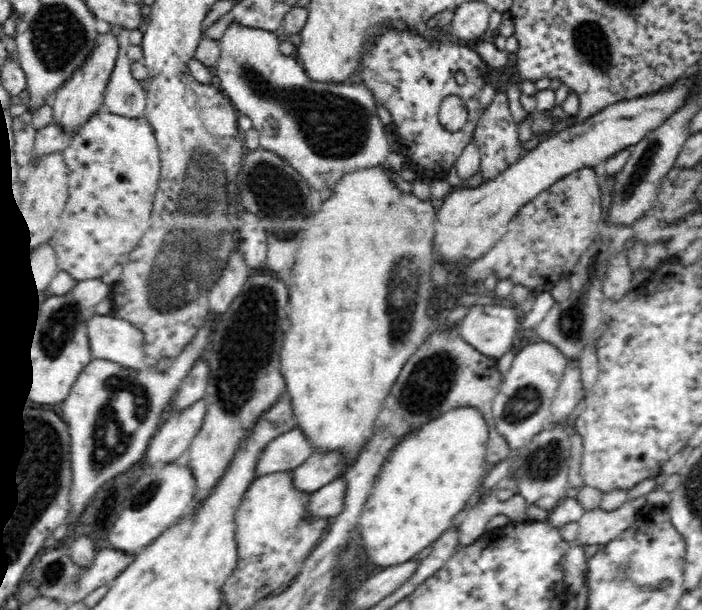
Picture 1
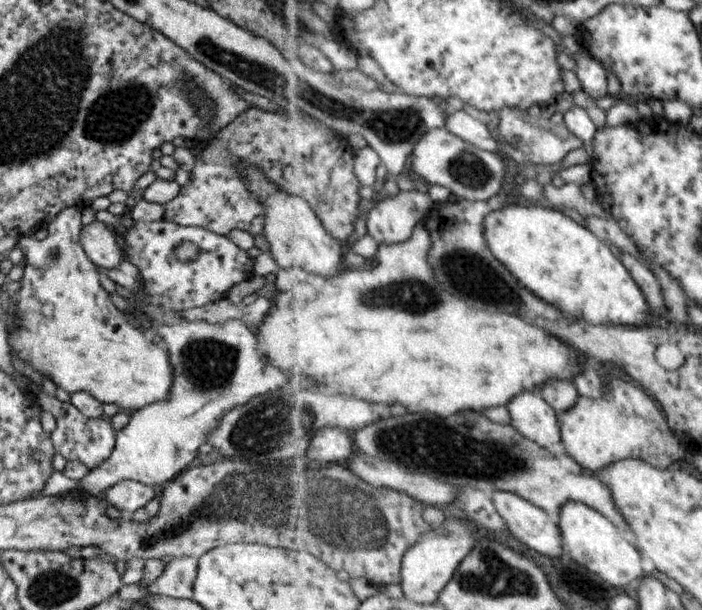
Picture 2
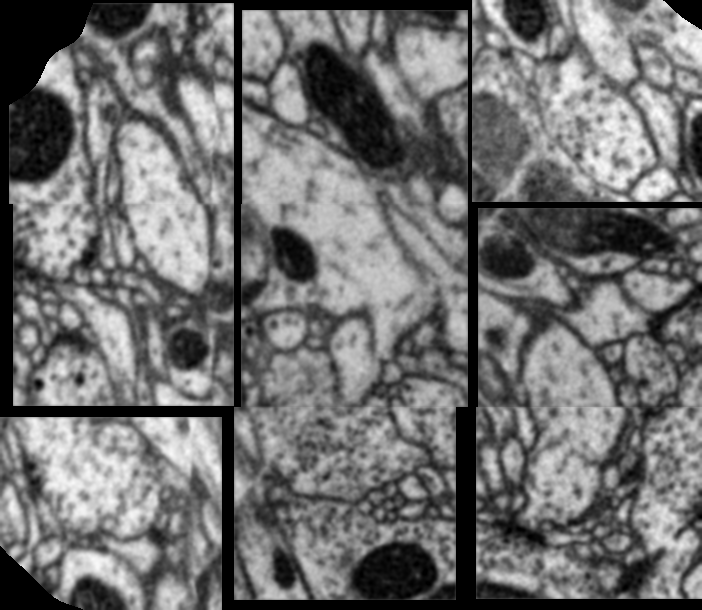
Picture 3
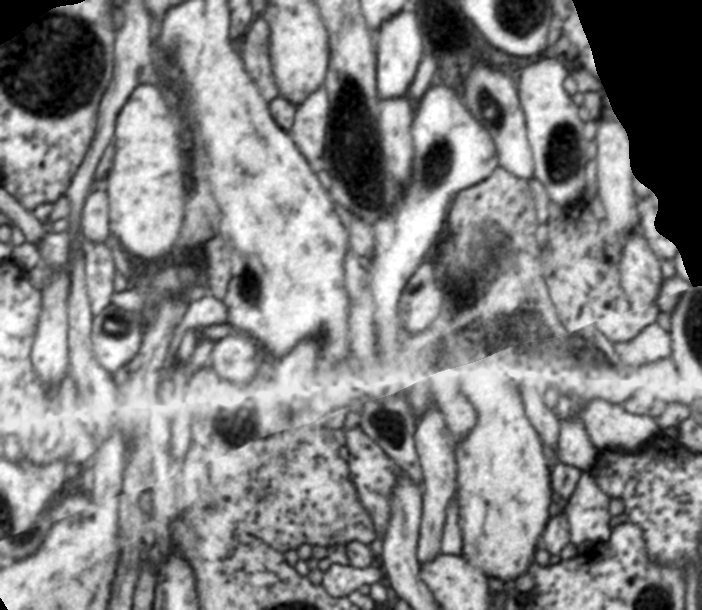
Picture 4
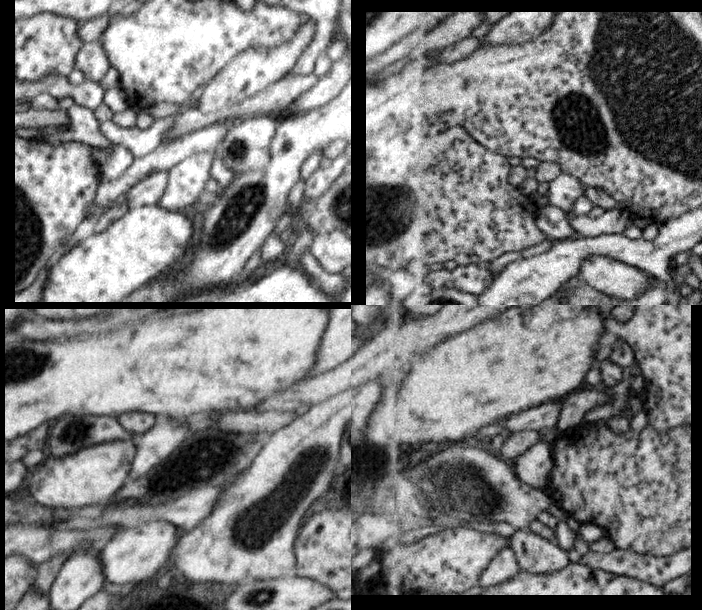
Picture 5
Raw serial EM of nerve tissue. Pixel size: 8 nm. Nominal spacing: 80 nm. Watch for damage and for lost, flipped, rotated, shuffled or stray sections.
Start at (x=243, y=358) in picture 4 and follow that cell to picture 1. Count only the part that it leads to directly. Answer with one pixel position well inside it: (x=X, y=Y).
(x=491, y=330)

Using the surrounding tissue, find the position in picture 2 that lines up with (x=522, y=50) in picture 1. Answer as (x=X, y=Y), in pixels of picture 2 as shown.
(x=116, y=184)

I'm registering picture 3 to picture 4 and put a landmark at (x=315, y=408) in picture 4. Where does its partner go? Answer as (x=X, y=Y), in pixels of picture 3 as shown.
(x=377, y=349)

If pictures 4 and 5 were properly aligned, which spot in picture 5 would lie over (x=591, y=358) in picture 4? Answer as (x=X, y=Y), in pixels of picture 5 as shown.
(x=485, y=506)

